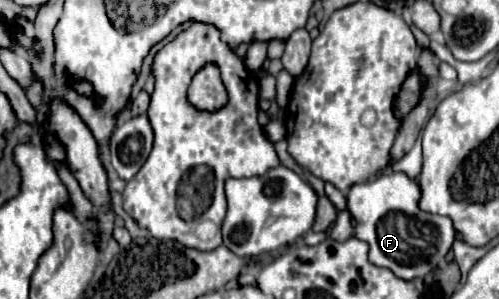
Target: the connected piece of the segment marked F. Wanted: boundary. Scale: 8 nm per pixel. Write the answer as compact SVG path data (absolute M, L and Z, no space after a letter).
M403 172L381 174L375 180L353 184L347 192L347 210L355 220L355 238L369 244L369 260L389 268L395 276L413 280L423 278L445 262L455 230L449 218L419 210L419 186Z

